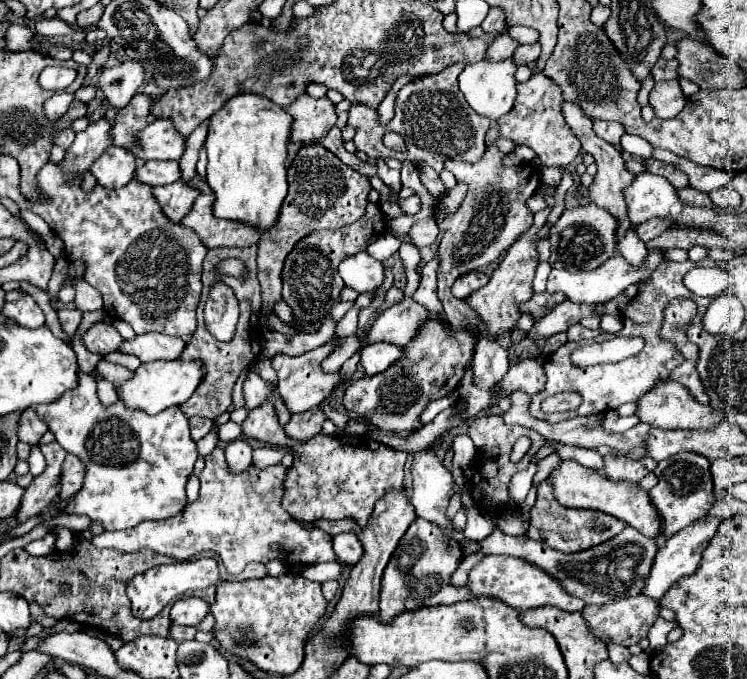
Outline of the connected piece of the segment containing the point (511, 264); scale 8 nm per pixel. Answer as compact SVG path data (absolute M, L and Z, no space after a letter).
M546 208L542 211L539 211L534 215L533 226L531 230L521 238L517 240L511 248L509 248L509 256L505 254L505 260L497 266L497 270L493 272L491 280L487 282L487 286L483 286L481 290L473 292L471 296L467 296L467 304L471 310L475 310L475 314L483 320L489 336L493 340L497 340L501 334L505 332L511 332L519 320L519 306L523 302L527 302L531 296L533 296L533 276L535 276L535 268L537 268L537 250L535 250L535 240L537 240L537 232L539 228L542 228L546 222L547 216L550 213L550 209Z

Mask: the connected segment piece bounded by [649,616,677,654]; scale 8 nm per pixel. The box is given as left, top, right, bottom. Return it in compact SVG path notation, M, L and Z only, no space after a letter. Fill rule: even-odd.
M657 618L655 620L655 624L651 626L651 630L649 630L649 642L651 642L651 646L649 646L649 650L655 654L655 652L659 652L659 650L663 650L663 646L667 644L667 634L669 634L669 630L673 630L677 626L677 622L669 622L669 620L665 620L665 618Z

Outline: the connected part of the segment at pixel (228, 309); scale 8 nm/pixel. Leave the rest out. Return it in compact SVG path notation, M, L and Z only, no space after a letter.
M215 284L205 304L205 324L215 338L229 342L233 338L239 318L239 306L235 294L225 284Z

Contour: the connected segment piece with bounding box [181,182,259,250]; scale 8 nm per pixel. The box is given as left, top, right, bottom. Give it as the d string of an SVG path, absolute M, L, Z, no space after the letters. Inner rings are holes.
M199 182L199 196L193 202L193 208L187 216L181 218L181 224L191 228L201 244L211 250L211 248L241 248L241 246L253 246L259 242L259 234L255 234L255 230L251 230L251 226L243 226L241 222L227 222L227 220L217 220L211 214L211 202L213 202L213 194L207 188L205 182Z

